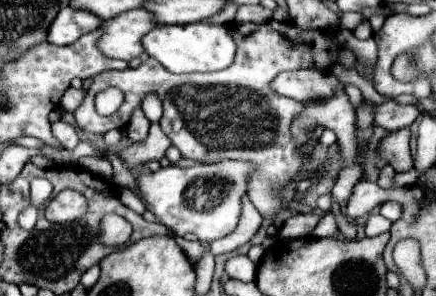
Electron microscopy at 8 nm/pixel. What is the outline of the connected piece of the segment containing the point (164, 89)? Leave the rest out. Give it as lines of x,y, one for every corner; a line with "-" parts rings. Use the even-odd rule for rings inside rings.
265,21
259,25
239,23
233,25
233,39
239,45
235,63
219,71
219,79
209,79
209,73
173,75
159,62
146,57
137,69
105,71
93,77
87,97
73,111
73,117
83,131
107,133
115,127
129,125
131,111
143,101
149,91
159,93
165,109
161,117
163,133
171,139
171,143
181,151
183,157
197,163
239,159
251,161
259,167
249,187
249,199
257,207
257,211
273,223
279,209
285,207
281,191
303,171
303,163
311,157
319,139
311,129
305,145
297,145
293,141
291,123
305,105
291,97
273,93
271,81
281,71
333,71
335,67
349,71
349,67
339,61
341,45
335,37
335,31
327,29
301,29
291,21
-
107,87
121,89
123,103
113,115
103,117
95,111
93,99

